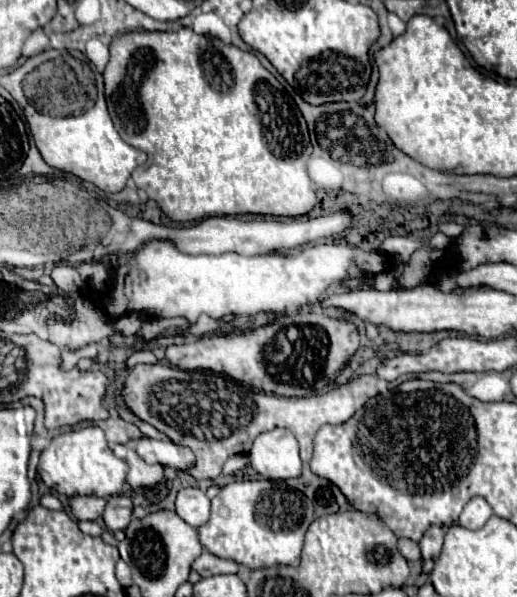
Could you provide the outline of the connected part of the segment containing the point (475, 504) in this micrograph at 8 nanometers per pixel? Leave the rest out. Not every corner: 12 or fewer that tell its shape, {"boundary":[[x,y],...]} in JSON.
{"boundary":[[473,497],[459,515],[459,525],[481,529],[491,515],[483,497]]}

